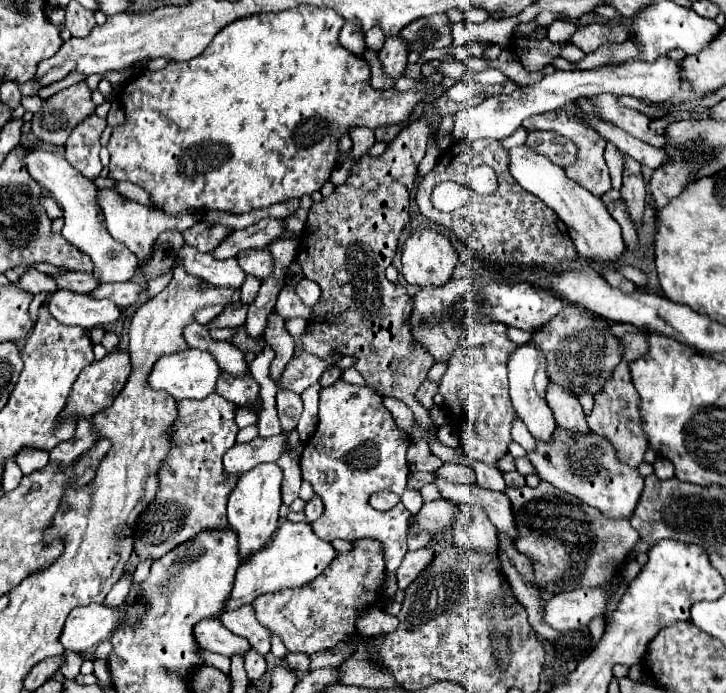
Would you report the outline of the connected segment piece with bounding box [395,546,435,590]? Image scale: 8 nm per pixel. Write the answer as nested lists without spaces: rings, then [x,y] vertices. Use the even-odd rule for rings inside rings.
[[[431,546],[419,548],[415,552],[407,552],[401,566],[395,572],[397,582],[399,582],[399,590],[405,590],[429,566],[433,556],[435,556],[435,550]]]

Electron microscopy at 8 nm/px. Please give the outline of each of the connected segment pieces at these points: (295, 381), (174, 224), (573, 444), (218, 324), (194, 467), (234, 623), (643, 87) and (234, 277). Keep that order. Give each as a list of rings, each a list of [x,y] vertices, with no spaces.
[[[303,350],[301,356],[297,358],[291,358],[291,362],[287,364],[285,368],[285,374],[283,378],[279,380],[279,388],[289,388],[297,394],[301,394],[303,390],[307,390],[311,384],[319,382],[321,374],[337,360],[339,356],[333,356],[333,358],[317,358],[309,352]]]
[[[99,190],[99,206],[105,214],[105,222],[107,222],[107,230],[109,234],[123,242],[139,260],[139,268],[153,256],[153,244],[157,236],[163,231],[179,230],[181,232],[187,230],[189,226],[197,224],[195,222],[195,212],[180,212],[178,214],[165,214],[163,210],[153,206],[141,206],[133,200],[127,200],[125,196],[117,194],[115,190]]]
[[[563,428],[555,430],[555,438],[549,444],[539,442],[537,452],[527,454],[541,480],[551,482],[555,488],[577,496],[585,504],[599,508],[607,518],[621,520],[631,518],[637,500],[643,490],[643,478],[637,468],[631,468],[615,458],[615,450],[603,436],[585,434],[571,438]]]
[[[240,302],[230,304],[209,323],[208,327],[211,329],[240,326],[245,323],[247,312],[248,305],[242,305]]]
[[[211,394],[207,400],[179,402],[179,416],[171,426],[171,452],[159,470],[159,492],[147,506],[147,512],[139,516],[135,528],[133,550],[139,562],[161,558],[177,544],[195,538],[207,528],[227,528],[227,498],[239,476],[227,476],[221,462],[225,452],[235,444],[239,430],[235,410],[237,404],[219,394]]]
[[[245,604],[237,610],[231,610],[231,612],[225,612],[221,616],[221,622],[223,626],[227,626],[231,632],[239,634],[239,636],[245,636],[251,646],[261,654],[265,656],[269,650],[271,650],[271,644],[269,644],[269,630],[263,628],[255,616],[255,610],[251,604]]]
[[[663,56],[663,60],[655,60],[655,64],[643,64],[643,60],[631,60],[623,64],[609,64],[595,70],[573,70],[573,72],[555,72],[551,76],[545,76],[541,82],[517,86],[513,94],[497,94],[491,98],[485,98],[477,106],[465,106],[455,114],[455,128],[453,128],[453,140],[467,142],[477,138],[495,138],[503,140],[511,136],[525,118],[551,112],[561,108],[563,104],[575,102],[581,96],[597,96],[603,92],[611,92],[615,96],[633,96],[639,100],[657,102],[659,100],[673,100],[683,96],[683,100],[695,100],[703,96],[695,96],[683,80],[679,80],[679,62]]]
[[[185,244],[185,248],[179,250],[175,264],[181,264],[187,274],[203,278],[203,280],[211,282],[213,286],[239,288],[247,276],[243,272],[243,268],[239,268],[237,260],[231,258],[231,260],[221,262],[221,260],[215,260],[211,254],[201,254],[187,244]]]

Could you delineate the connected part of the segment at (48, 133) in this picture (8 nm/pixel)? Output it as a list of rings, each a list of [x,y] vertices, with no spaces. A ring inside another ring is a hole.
[[[79,82],[51,98],[33,116],[33,134],[49,144],[65,144],[79,120],[85,120],[95,112],[91,90],[85,82]]]

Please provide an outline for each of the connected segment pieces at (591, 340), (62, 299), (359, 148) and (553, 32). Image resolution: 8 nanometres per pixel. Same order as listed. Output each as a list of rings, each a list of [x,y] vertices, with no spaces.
[[[565,306],[555,320],[549,320],[543,328],[533,332],[529,344],[535,344],[547,360],[547,378],[555,384],[571,386],[575,396],[597,394],[603,390],[607,376],[615,370],[623,358],[623,344],[609,332],[609,320],[603,320],[591,312],[579,310],[575,306]]]
[[[71,290],[49,294],[45,304],[61,324],[81,326],[85,330],[117,322],[123,314],[123,310],[111,304],[111,300],[95,300],[89,294],[77,294]]]
[[[355,128],[349,136],[351,136],[351,140],[353,140],[353,150],[351,150],[351,154],[349,154],[347,158],[345,158],[345,156],[339,156],[339,164],[347,162],[347,160],[351,160],[351,158],[355,158],[355,156],[367,154],[369,148],[377,142],[377,140],[375,140],[375,132],[369,130],[369,128]]]
[[[555,21],[555,27],[551,26],[548,29],[547,37],[553,43],[566,42],[575,33],[580,26],[569,22]]]

